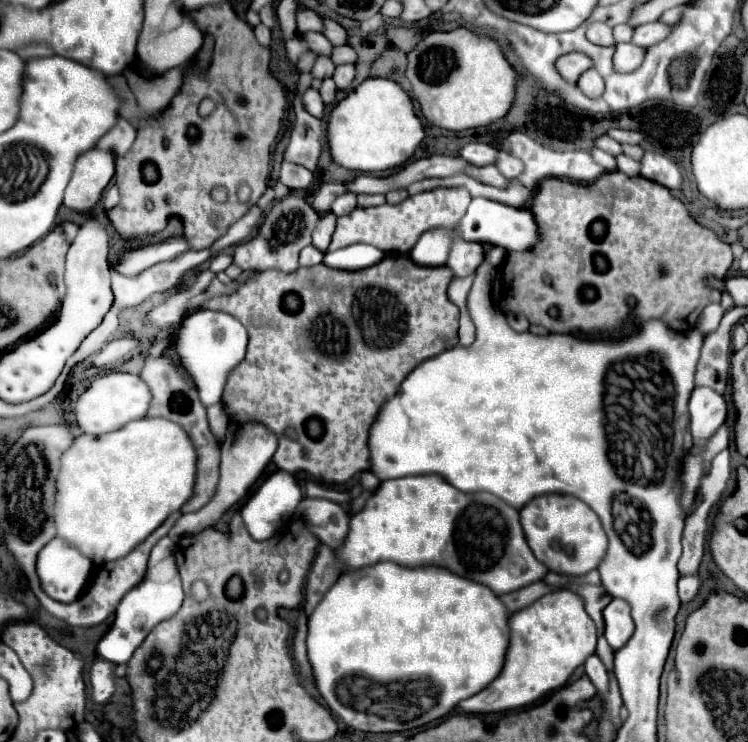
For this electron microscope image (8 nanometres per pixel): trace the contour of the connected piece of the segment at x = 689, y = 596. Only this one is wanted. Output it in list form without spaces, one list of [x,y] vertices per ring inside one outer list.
[[[689,574],[689,576],[681,576],[679,578],[679,598],[681,602],[689,602],[697,596],[701,588],[701,578],[697,574]]]

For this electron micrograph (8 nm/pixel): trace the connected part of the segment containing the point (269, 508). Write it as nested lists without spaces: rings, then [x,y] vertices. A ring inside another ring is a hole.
[[[277,470],[257,490],[253,490],[253,494],[247,498],[247,502],[239,508],[239,514],[245,522],[245,528],[249,530],[251,538],[261,542],[261,540],[269,540],[281,528],[281,524],[297,508],[299,500],[301,500],[301,488],[297,484],[297,480],[291,474],[287,474],[283,470]]]

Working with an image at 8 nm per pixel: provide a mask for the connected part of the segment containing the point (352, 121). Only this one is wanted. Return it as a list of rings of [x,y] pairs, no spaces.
[[[367,78],[353,88],[327,116],[327,146],[331,160],[347,170],[381,172],[407,162],[423,140],[423,124],[415,116],[405,90],[387,78]]]

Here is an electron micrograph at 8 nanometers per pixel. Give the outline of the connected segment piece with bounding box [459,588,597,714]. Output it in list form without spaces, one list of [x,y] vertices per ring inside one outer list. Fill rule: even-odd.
[[[567,588],[555,590],[531,606],[511,614],[509,630],[509,648],[501,674],[479,694],[459,704],[465,714],[507,712],[535,702],[545,692],[563,686],[573,670],[585,664],[591,654],[595,654],[597,646],[595,624],[585,612],[583,598]]]

